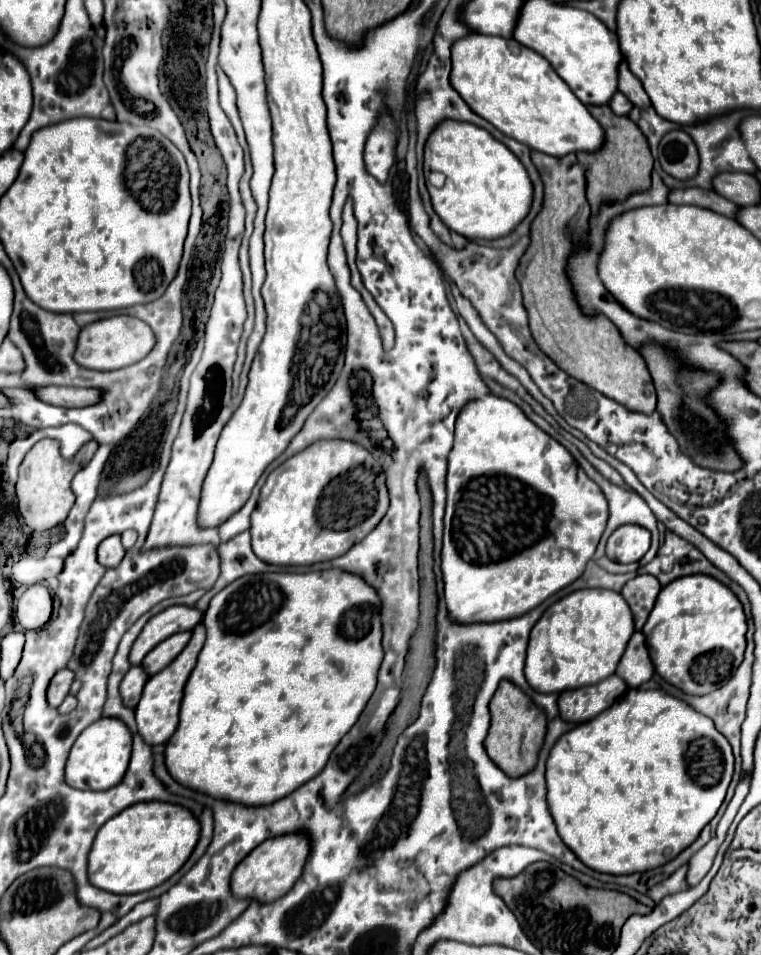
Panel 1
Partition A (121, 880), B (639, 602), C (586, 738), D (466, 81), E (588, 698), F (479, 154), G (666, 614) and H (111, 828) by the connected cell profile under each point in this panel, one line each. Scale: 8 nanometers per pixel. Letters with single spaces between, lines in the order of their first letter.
A H
B
C
D
E
F
G

